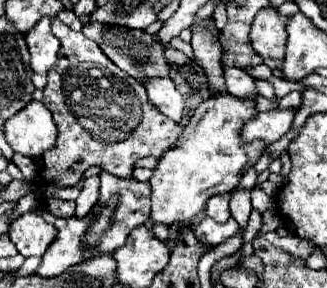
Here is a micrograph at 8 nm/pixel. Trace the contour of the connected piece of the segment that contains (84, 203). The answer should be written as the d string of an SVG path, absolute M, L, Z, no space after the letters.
M91 176L85 180L81 194L77 198L77 216L85 216L97 202L99 198L99 176Z

